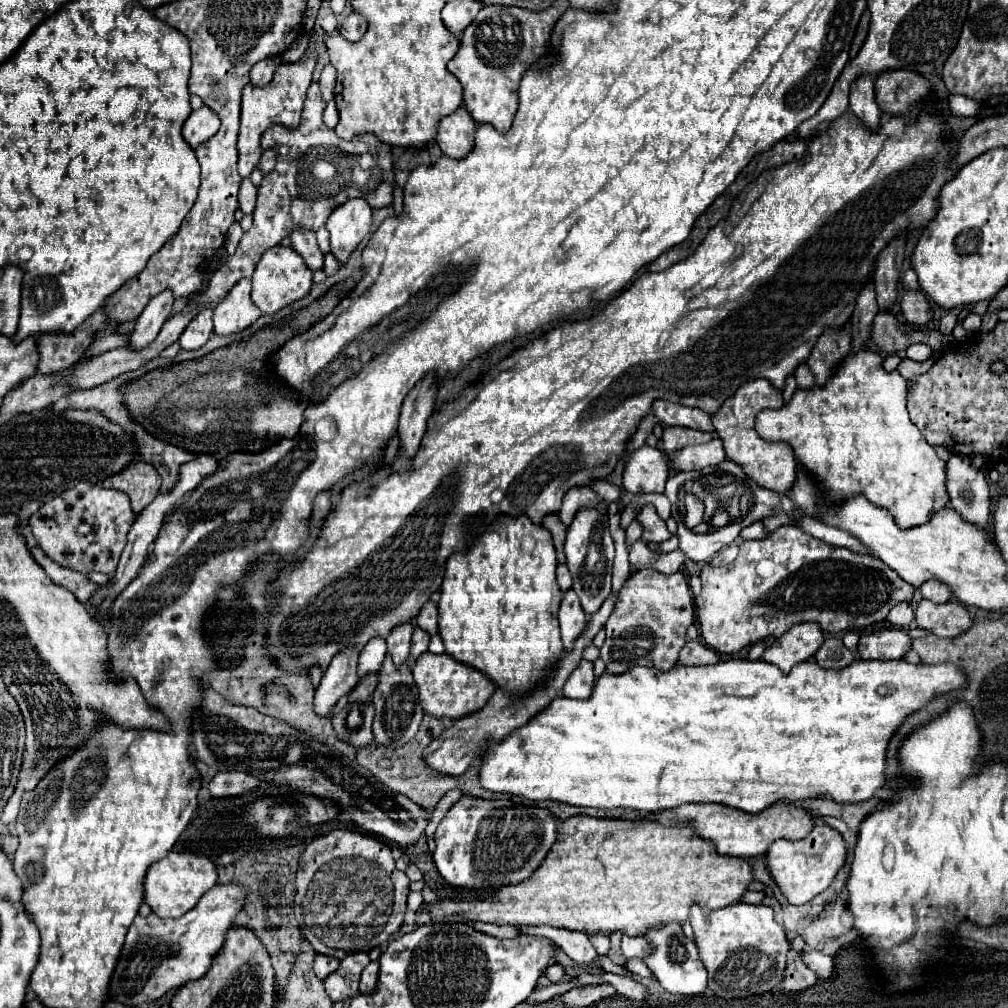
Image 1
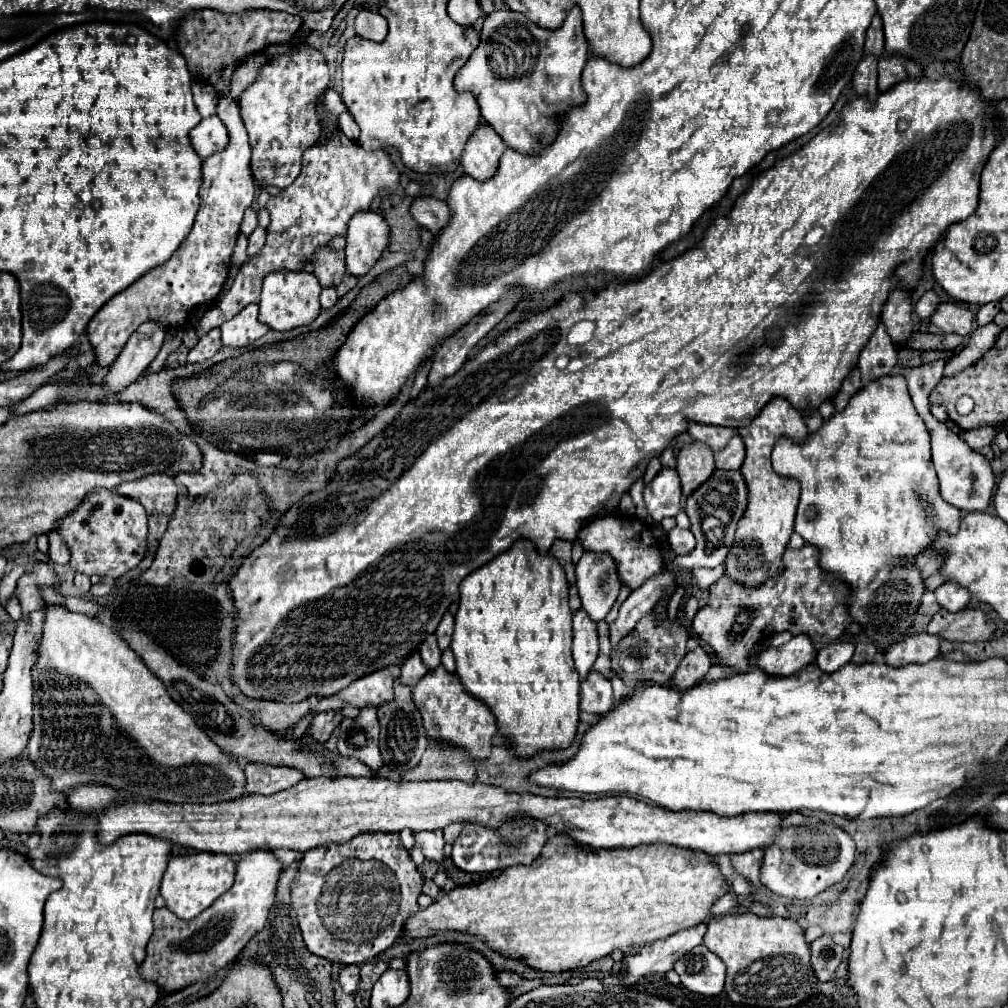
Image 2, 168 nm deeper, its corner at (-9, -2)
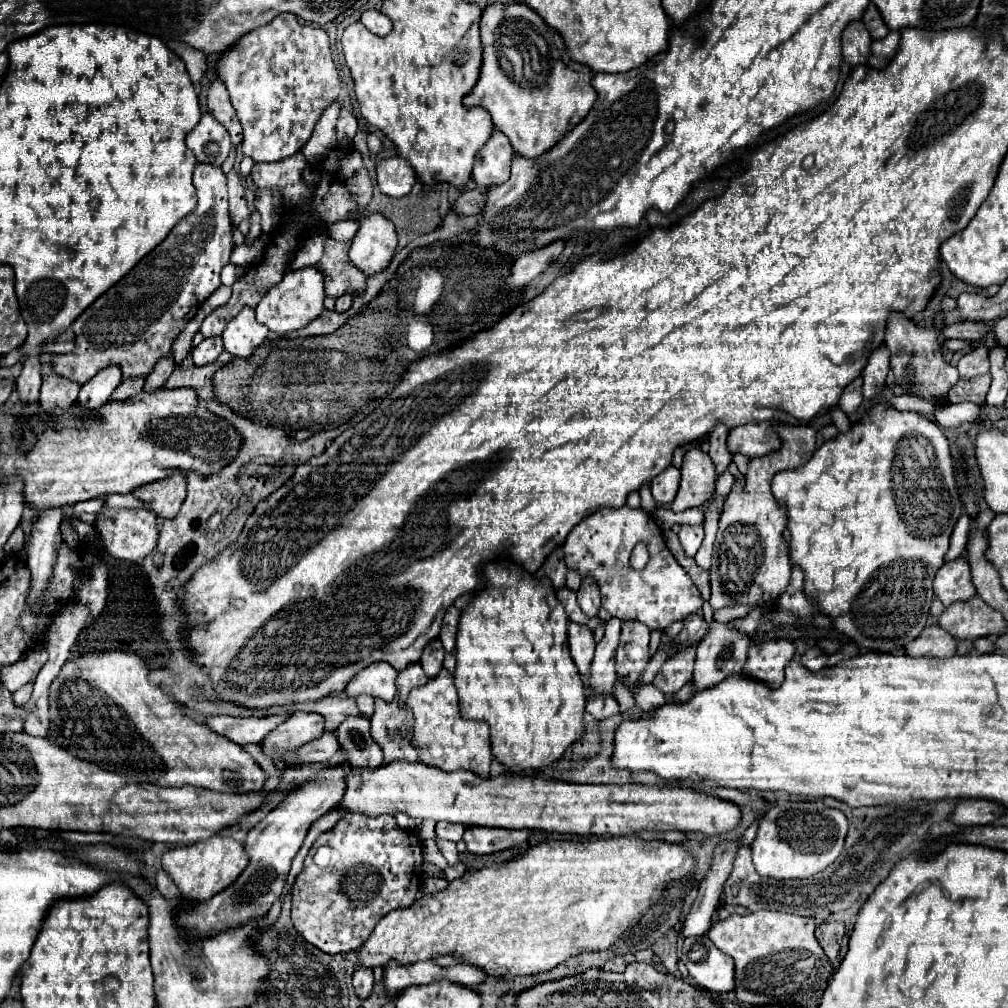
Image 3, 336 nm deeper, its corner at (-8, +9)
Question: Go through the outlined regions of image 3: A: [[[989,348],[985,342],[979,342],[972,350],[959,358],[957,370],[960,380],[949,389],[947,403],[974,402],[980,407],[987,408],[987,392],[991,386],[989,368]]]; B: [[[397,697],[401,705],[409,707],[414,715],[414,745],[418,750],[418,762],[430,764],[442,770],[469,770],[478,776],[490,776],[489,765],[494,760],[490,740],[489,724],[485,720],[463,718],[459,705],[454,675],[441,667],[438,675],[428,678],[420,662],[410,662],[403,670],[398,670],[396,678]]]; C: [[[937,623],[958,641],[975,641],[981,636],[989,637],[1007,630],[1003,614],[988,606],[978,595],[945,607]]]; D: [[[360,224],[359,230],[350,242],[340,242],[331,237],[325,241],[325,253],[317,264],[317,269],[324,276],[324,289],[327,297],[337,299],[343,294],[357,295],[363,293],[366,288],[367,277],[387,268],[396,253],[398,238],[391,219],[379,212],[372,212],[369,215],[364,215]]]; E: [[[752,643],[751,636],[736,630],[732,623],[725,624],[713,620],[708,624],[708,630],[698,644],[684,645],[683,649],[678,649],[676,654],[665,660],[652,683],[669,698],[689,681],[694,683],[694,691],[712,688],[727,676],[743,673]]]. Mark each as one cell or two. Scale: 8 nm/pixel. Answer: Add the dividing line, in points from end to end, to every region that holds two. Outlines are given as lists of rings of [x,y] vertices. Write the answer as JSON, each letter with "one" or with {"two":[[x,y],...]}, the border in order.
{"A":{"two":[[987,373],[984,372],[972,377],[960,378]]},"B":{"two":[[429,678],[426,682],[416,685],[407,694],[405,703]]},"C":"one","D":{"two":[[349,242],[348,259],[367,276]]},"E":{"two":[[696,644],[694,662],[692,680]]}}

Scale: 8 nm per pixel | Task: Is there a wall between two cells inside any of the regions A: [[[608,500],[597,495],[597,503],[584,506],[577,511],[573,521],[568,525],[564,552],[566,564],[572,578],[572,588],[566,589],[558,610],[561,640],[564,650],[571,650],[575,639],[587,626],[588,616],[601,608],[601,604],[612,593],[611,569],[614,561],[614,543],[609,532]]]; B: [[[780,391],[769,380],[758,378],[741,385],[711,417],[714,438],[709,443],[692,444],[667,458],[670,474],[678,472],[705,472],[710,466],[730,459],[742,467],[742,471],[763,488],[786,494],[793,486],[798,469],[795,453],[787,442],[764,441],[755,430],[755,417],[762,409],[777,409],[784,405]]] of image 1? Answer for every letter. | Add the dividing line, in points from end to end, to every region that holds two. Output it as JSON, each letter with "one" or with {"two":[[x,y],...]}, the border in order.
{"A":{"two":[[572,587],[572,591],[579,599],[580,606],[588,615]]},"B":{"two":[[715,435],[721,441],[727,458]]}}

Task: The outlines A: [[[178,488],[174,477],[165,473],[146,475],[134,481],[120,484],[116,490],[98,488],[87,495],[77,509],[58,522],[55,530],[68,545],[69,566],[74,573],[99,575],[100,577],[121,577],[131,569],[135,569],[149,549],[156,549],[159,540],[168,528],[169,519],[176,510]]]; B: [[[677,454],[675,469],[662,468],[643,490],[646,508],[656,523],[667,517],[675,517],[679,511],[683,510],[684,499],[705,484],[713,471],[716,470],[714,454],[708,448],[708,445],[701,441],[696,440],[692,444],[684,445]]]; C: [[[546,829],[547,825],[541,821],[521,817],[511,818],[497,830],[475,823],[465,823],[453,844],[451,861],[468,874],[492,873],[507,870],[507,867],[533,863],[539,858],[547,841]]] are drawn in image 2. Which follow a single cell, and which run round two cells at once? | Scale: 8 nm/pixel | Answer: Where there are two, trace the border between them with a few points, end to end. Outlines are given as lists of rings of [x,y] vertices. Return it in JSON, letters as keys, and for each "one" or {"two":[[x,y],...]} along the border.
{"A":{"two":[[115,491],[133,498],[144,509],[148,526],[146,541],[148,549]]},"B":{"two":[[675,469],[680,482],[681,495],[684,498]]},"C":"one"}

